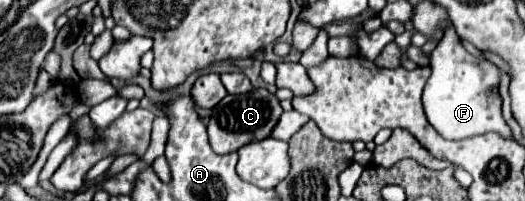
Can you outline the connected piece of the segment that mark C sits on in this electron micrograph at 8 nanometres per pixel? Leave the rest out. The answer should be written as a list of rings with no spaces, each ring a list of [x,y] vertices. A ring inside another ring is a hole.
[[[252,89],[250,93],[242,93],[242,95],[226,95],[214,109],[208,121],[208,137],[210,137],[210,145],[216,153],[230,153],[240,149],[242,145],[246,145],[244,141],[260,141],[266,139],[272,131],[272,127],[276,125],[278,117],[282,113],[282,107],[276,99],[276,95],[272,95],[266,89]],[[228,133],[230,139],[234,139],[236,143],[228,143]]]

